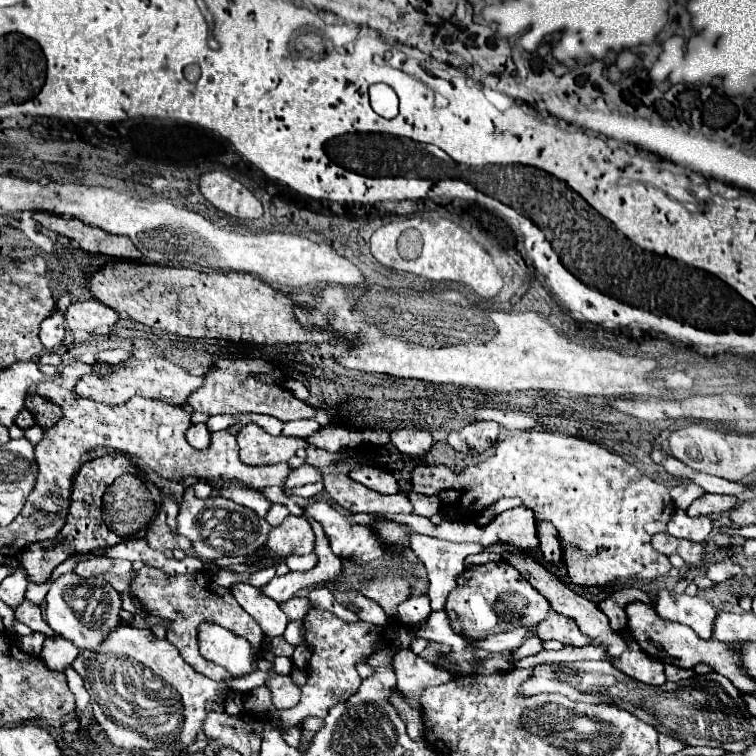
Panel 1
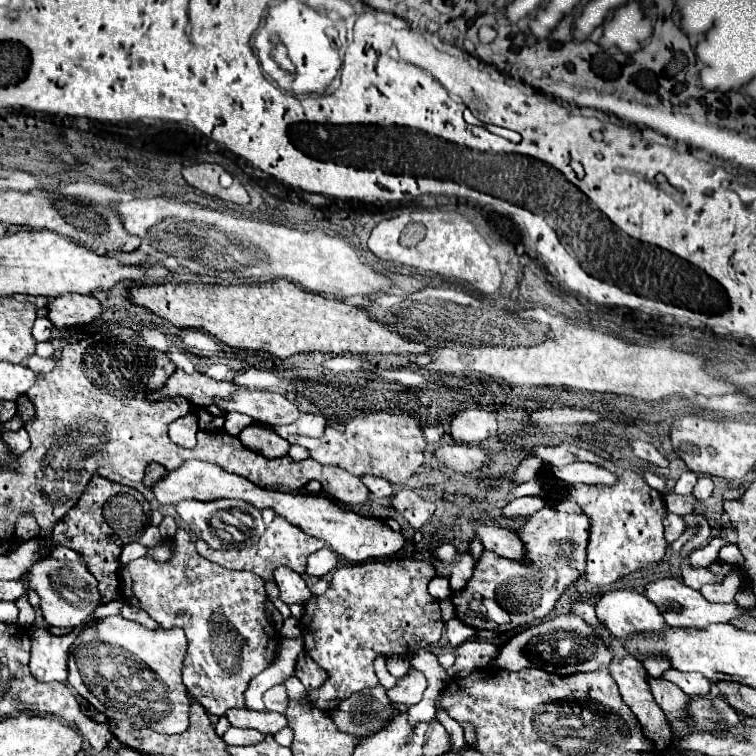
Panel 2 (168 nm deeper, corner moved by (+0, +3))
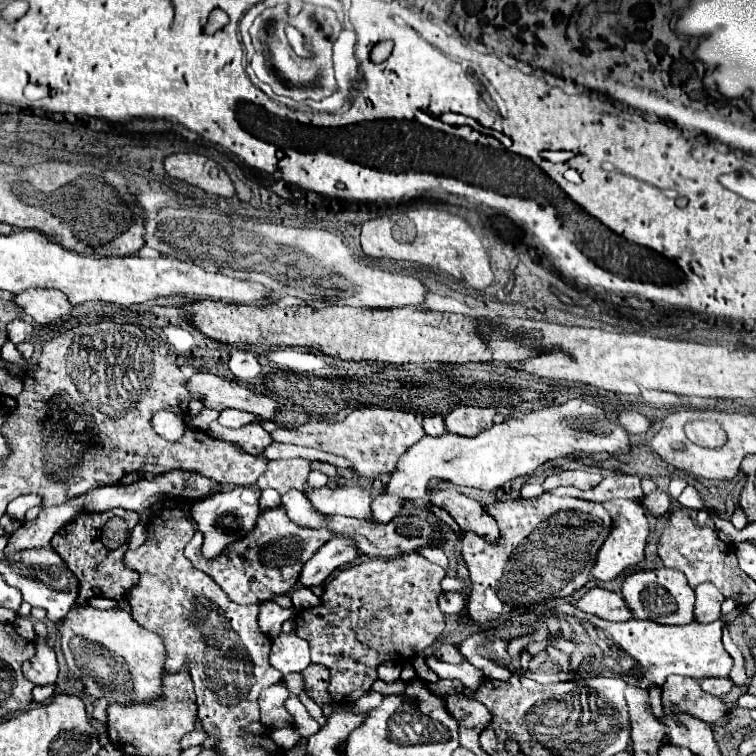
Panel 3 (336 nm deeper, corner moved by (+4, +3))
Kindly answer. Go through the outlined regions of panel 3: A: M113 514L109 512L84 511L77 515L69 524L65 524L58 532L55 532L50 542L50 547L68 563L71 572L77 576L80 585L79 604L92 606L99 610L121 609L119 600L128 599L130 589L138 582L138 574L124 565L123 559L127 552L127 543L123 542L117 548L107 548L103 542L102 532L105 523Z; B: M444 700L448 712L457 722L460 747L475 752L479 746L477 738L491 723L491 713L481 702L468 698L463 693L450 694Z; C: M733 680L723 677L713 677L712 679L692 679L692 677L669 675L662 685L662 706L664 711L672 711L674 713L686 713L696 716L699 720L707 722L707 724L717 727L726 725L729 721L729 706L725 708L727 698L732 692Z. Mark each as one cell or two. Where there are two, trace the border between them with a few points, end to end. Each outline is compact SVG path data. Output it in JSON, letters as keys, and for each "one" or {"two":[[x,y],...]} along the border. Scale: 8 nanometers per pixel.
{"A":{"two":[[88,601],[94,595],[101,595],[117,601]]},"B":"one","C":{"two":[[700,679],[700,686],[705,691],[724,699]]}}

